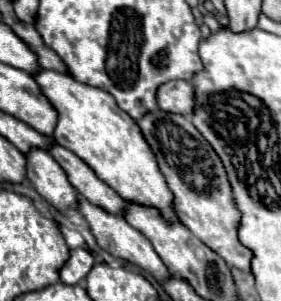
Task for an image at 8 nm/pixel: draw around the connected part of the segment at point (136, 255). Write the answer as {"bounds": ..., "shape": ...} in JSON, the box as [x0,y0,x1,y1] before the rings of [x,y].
{"bounds":[78,198,170,282],"shape":[[[78,198],[78,210],[80,210],[82,216],[86,218],[86,222],[88,222],[88,226],[90,226],[90,232],[94,234],[94,238],[96,238],[96,242],[98,242],[98,246],[100,246],[102,250],[106,250],[108,254],[118,256],[118,258],[122,258],[122,260],[128,260],[128,262],[132,262],[132,264],[138,264],[140,268],[144,268],[146,272],[150,272],[158,282],[164,282],[164,280],[170,276],[168,268],[164,266],[164,262],[160,260],[160,256],[156,254],[156,250],[152,248],[152,244],[150,244],[136,228],[132,228],[122,216],[116,216],[116,214],[112,214],[112,212],[106,212],[104,208],[100,208],[100,206],[88,202],[86,198]]]}

